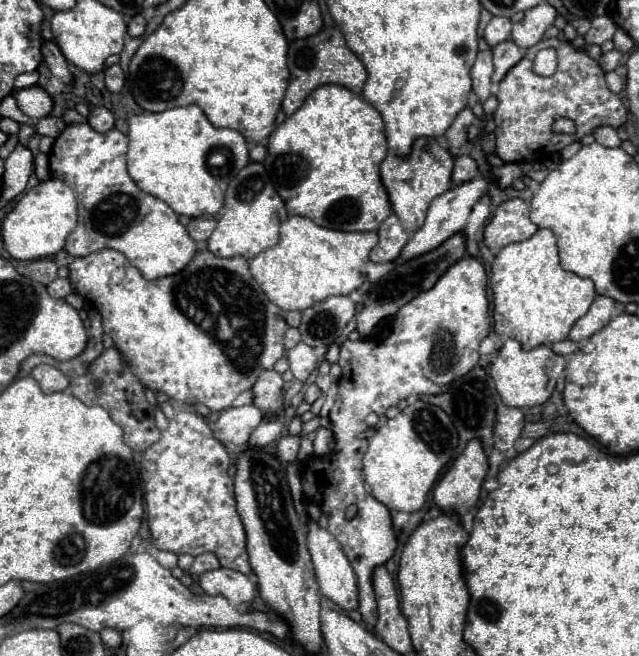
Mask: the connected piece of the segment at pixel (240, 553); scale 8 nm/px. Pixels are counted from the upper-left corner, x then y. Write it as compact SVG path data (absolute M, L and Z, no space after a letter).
M179 411L161 439L151 445L141 459L145 483L145 507L151 541L161 551L171 553L215 553L223 567L251 575L247 555L247 535L235 507L233 479L229 477L231 455L213 437L211 427L195 411Z

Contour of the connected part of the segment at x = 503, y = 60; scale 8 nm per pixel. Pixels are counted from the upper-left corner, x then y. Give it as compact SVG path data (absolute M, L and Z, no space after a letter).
M503 41L499 45L493 47L493 65L495 65L495 71L493 71L493 83L499 83L505 73L523 57L523 51L511 43L511 41Z

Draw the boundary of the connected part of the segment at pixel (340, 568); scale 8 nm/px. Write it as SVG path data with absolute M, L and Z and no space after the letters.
M311 517L307 519L307 549L309 549L311 559L313 559L315 577L317 577L321 595L335 601L345 611L357 609L357 579L355 579L355 573L353 573L353 567L351 567L349 559L345 557L345 553L343 553L339 541L335 539L335 535L331 535L327 529L323 529Z

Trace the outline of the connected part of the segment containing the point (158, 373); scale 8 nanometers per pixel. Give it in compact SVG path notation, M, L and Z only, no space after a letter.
M101 249L73 259L69 265L69 283L75 293L85 299L89 297L97 307L103 319L103 333L113 339L141 385L155 393L161 391L183 405L203 403L211 411L229 409L233 399L251 389L261 371L273 369L275 361L285 353L283 335L287 323L283 311L257 285L245 257L217 257L209 249L201 249L179 273L147 281L129 265L123 253Z

